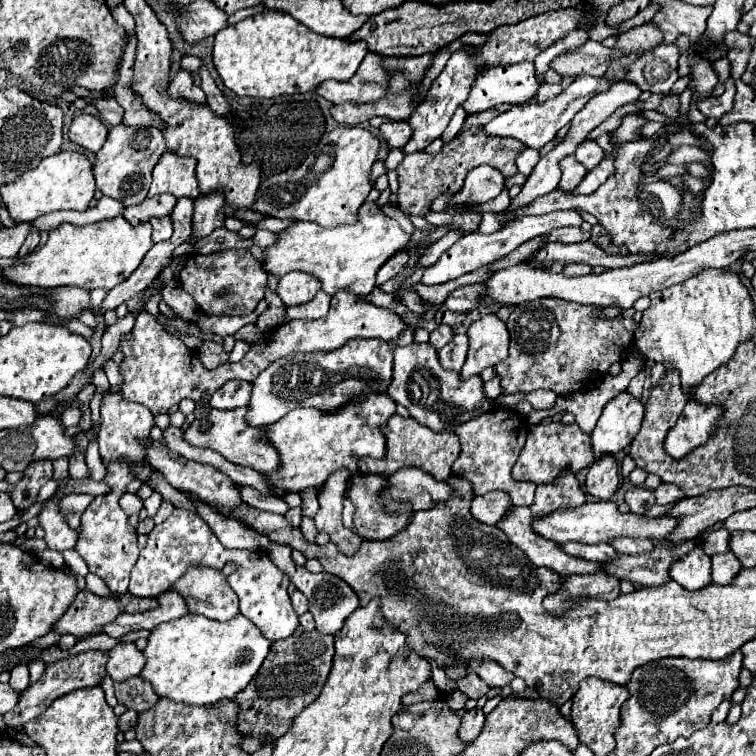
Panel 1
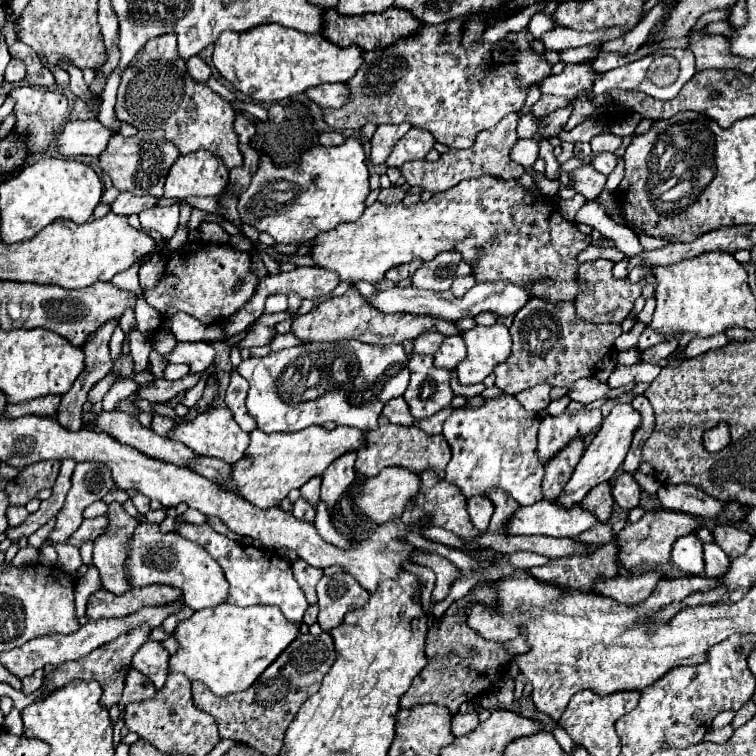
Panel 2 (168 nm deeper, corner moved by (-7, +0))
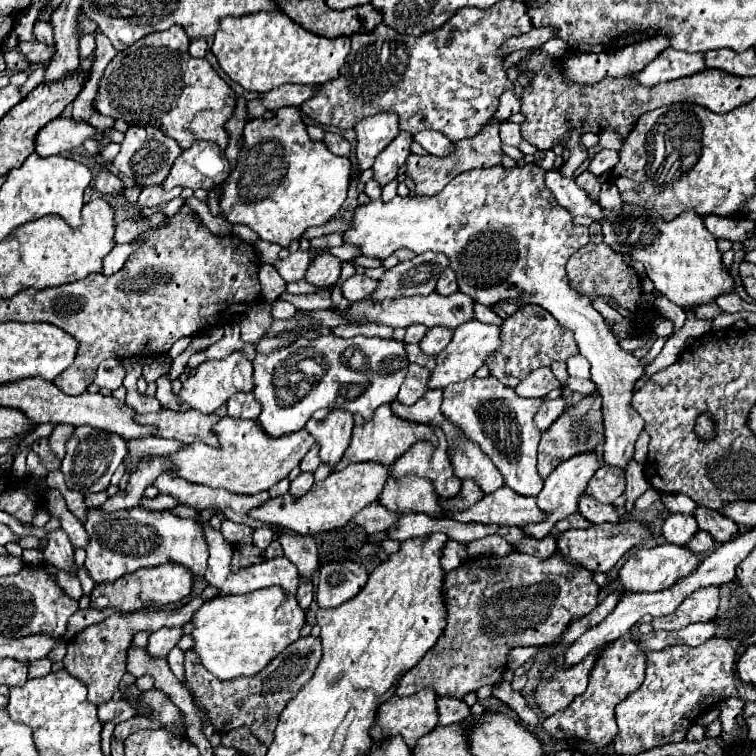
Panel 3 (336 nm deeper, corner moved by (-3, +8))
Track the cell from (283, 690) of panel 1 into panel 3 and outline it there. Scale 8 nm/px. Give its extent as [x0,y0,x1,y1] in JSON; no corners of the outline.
[184,636,322,746]

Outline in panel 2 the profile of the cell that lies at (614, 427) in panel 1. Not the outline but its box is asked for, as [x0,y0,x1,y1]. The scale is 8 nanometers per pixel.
[554,404,640,508]

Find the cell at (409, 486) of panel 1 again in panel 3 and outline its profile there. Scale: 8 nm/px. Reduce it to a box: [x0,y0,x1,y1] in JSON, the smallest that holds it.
[250,462,388,534]

